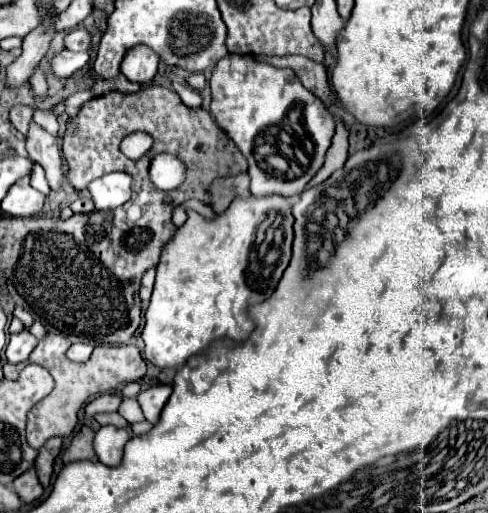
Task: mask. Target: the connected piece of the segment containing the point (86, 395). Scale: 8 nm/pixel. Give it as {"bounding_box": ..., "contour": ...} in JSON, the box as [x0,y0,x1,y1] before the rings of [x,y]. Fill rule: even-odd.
{"bounding_box":[26,334,146,450],"contour":[[[48,334],[48,338],[40,340],[40,344],[34,348],[30,358],[26,362],[44,366],[54,376],[54,390],[42,398],[28,414],[26,424],[26,440],[34,450],[40,450],[44,442],[52,436],[70,436],[76,422],[78,422],[78,410],[96,394],[112,392],[118,388],[118,384],[126,384],[132,380],[140,380],[146,374],[146,362],[140,354],[140,350],[134,344],[120,344],[120,346],[98,346],[94,348],[92,356],[84,364],[70,362],[66,356],[66,340],[54,334]]]}

